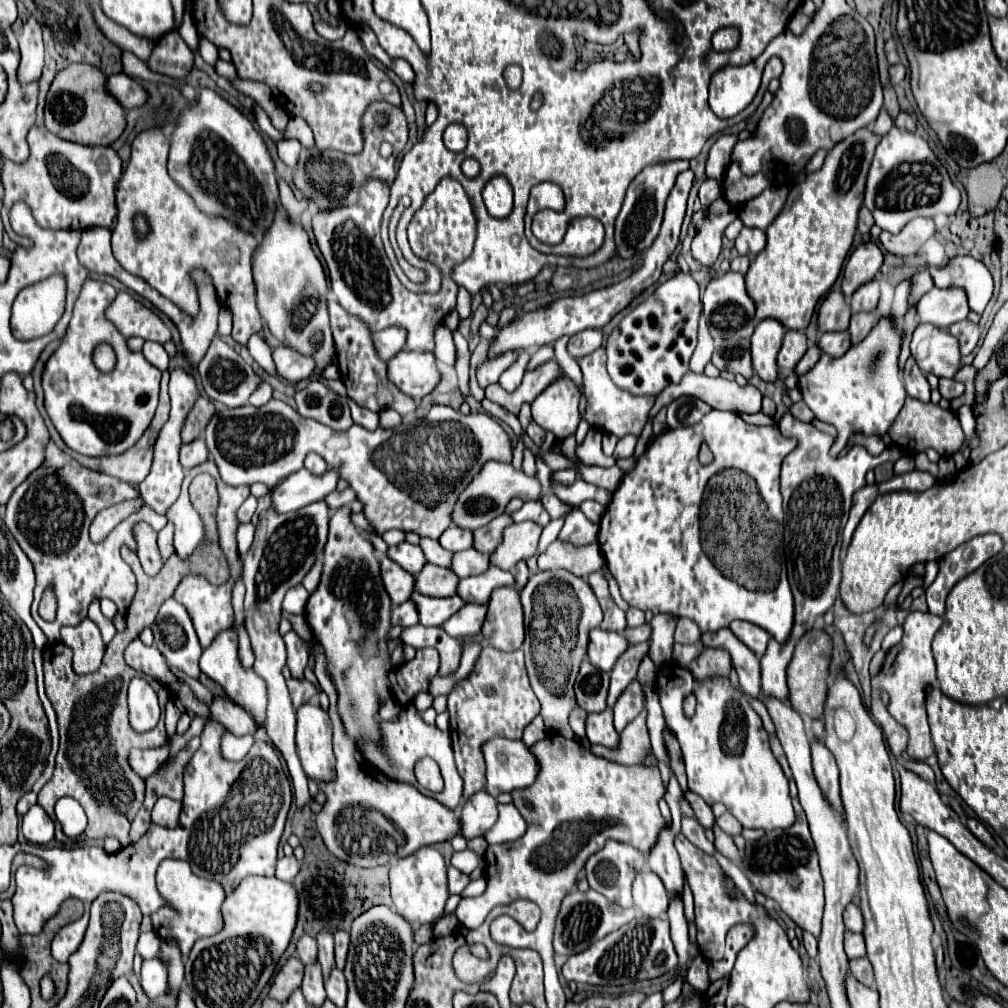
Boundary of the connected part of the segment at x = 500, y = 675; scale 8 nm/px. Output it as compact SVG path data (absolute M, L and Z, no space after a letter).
M484 645L482 655L478 657L478 663L474 665L474 671L466 679L458 681L456 687L450 691L448 713L450 713L450 735L452 735L454 755L456 755L456 767L458 767L460 777L464 779L464 799L470 799L470 795L474 795L486 787L486 765L484 765L484 755L482 755L482 743L486 743L494 737L522 739L524 729L540 713L540 701L536 699L536 695L528 683L522 651L518 649L512 653L504 653L490 645Z

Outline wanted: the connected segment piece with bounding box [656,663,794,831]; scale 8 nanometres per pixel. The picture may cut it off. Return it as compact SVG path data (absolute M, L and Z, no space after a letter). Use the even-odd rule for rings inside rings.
M670 663L658 669L656 691L660 695L660 705L664 711L666 727L676 735L682 747L682 759L686 765L690 791L698 793L708 805L718 803L718 801L724 803L728 811L742 823L742 827L748 827L748 829L772 831L772 829L786 829L794 823L794 809L792 809L792 801L788 795L788 779L784 777L782 767L778 765L770 749L770 737L766 729L762 727L762 719L752 709L746 695L742 695L738 687L732 687L728 677L726 679L710 677L704 681L696 681L686 667ZM690 691L696 695L698 705L696 705L694 717L686 719L682 713L682 701Z

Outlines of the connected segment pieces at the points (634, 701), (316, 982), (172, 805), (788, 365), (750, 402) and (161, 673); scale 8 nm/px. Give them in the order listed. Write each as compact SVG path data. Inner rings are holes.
M634 681L620 695L620 699L614 705L614 727L618 733L622 733L622 729L642 711L642 705L644 705L642 699L644 699L644 693L642 693L642 685L638 681Z
M308 965L304 973L304 983L302 983L302 993L304 999L310 1007L320 1007L326 1001L326 991L324 991L324 981L320 973L320 965Z
M160 797L152 809L152 821L164 827L174 827L174 823L178 823L180 811L182 811L180 801L174 801L170 797Z
M786 331L782 349L778 353L778 365L784 369L794 371L798 361L804 357L808 345L806 345L806 335L800 331Z
M690 371L690 373L684 375L684 379L682 379L680 383L666 387L666 389L656 397L656 405L650 410L648 421L638 437L633 456L639 457L642 455L653 438L652 417L654 417L662 407L668 407L674 399L678 399L678 397L682 397L682 395L690 395L690 397L702 399L702 401L708 403L712 409L728 409L728 411L744 411L744 413L758 413L758 411L760 411L760 401L762 401L760 391L758 391L756 387L752 387L752 385L740 387L736 381L726 381L726 379L722 379L722 377L710 379L710 377L706 377L706 375L696 375L696 373Z
M134 639L128 649L126 649L126 663L144 673L154 677L156 681L168 685L168 683L176 683L176 675L170 671L170 665L166 663L166 659L162 659L162 653L158 651L158 647L146 647L140 639Z

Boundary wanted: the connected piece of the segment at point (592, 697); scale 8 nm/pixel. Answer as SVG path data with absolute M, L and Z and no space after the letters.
M584 661L574 685L578 705L588 713L604 711L608 685L610 685L610 673L598 671L592 663Z

